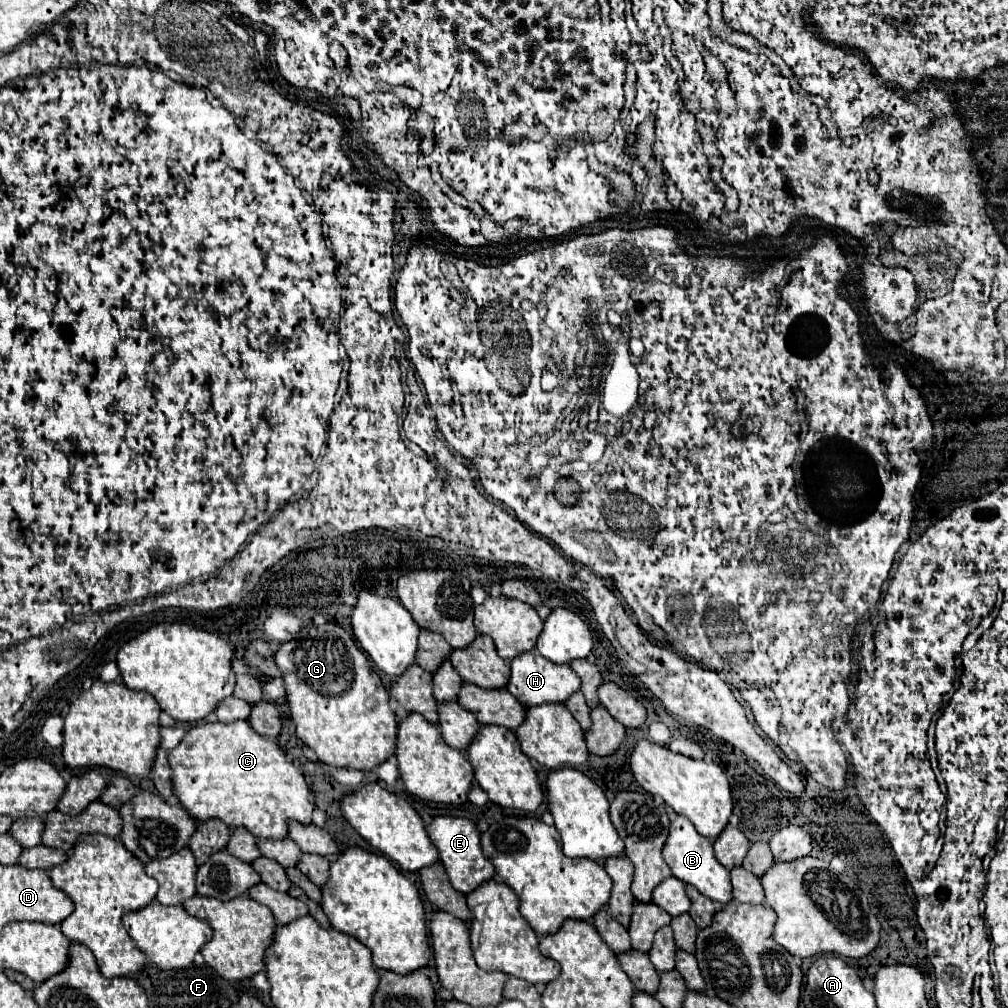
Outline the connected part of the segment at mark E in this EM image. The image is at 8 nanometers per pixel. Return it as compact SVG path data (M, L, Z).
M435 817L433 823L427 827L427 831L429 831L429 837L433 839L435 847L439 849L441 863L445 865L453 887L459 893L467 895L467 893L475 891L479 885L483 885L495 877L495 867L481 851L481 833L473 821L463 819L463 817Z

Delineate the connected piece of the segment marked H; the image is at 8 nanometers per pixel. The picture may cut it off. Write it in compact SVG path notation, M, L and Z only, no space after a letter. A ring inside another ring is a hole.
M529 651L519 655L511 661L511 681L507 685L507 691L519 699L525 707L537 707L545 703L565 703L573 693L577 693L581 687L581 679L575 675L575 671L569 665L555 665L549 659L543 659L537 651Z

